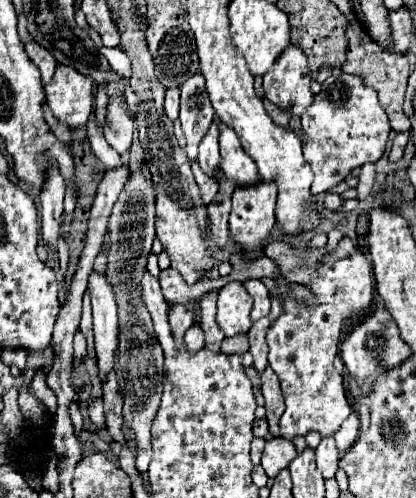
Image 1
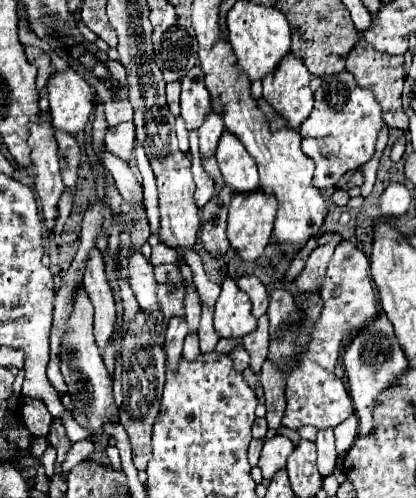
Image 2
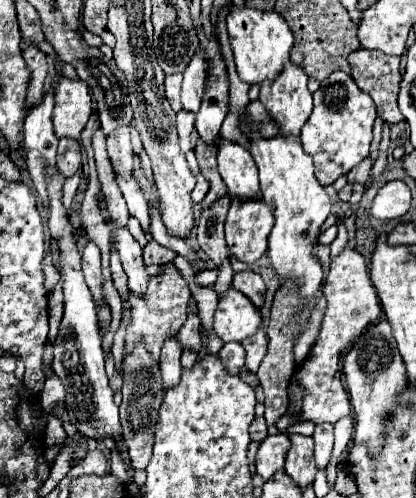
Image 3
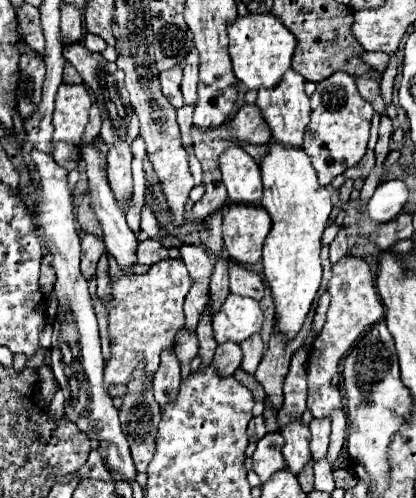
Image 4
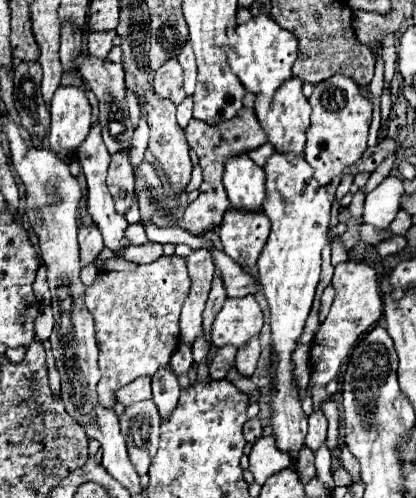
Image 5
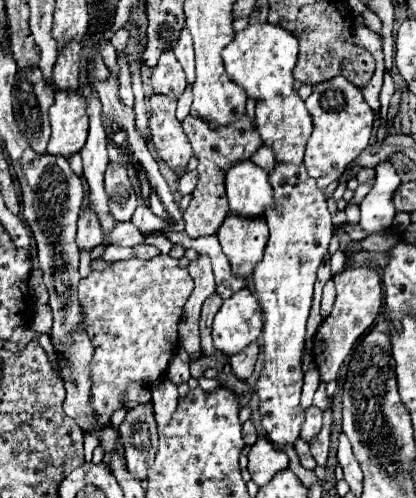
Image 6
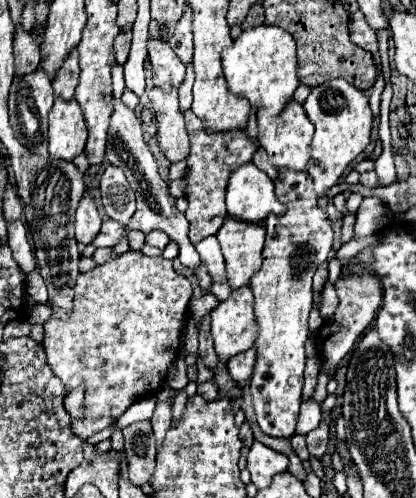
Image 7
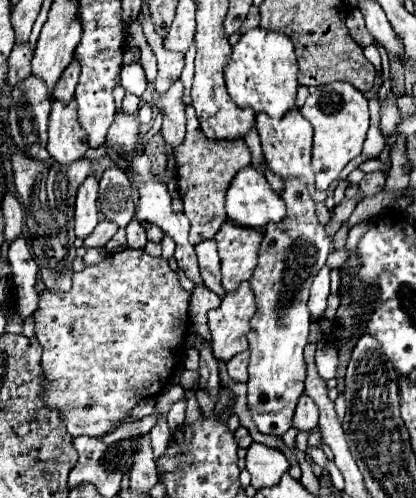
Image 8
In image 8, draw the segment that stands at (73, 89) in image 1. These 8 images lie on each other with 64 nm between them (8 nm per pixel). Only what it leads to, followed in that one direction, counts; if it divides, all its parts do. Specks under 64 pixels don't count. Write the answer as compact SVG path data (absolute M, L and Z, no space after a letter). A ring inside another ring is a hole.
M54 100L48 122L48 152L60 164L72 164L88 150L86 132L78 124L76 100L62 104Z

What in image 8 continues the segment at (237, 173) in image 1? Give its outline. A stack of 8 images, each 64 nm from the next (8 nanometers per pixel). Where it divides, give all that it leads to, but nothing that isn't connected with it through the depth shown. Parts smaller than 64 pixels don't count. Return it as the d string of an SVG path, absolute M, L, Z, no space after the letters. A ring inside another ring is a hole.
M246 166L230 182L230 188L226 192L226 214L234 224L262 230L268 222L280 222L286 214L286 206L280 200L280 196L266 182L264 172L252 168L252 166Z

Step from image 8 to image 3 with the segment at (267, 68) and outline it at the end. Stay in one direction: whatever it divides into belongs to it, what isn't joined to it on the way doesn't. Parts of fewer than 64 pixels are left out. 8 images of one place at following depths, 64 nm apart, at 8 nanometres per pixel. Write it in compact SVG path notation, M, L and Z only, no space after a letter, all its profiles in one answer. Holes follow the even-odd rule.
M232 8L228 14L228 34L230 34L230 44L236 60L236 70L238 76L248 82L248 84L262 84L266 80L274 80L278 72L284 68L288 62L290 48L294 44L292 32L286 24L286 20L270 10L258 10L258 8Z

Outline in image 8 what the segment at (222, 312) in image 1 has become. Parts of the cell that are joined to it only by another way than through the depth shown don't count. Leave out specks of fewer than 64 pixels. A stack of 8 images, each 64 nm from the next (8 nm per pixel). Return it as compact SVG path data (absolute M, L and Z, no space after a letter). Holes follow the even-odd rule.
M248 282L222 298L222 304L208 312L208 326L212 334L212 348L218 360L228 362L236 354L248 350L246 334L250 332L250 318L256 312L256 300Z

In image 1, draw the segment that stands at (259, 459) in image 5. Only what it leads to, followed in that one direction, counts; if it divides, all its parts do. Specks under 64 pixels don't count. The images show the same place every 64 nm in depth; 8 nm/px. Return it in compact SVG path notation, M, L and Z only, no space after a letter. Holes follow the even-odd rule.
M272 438L266 442L264 454L262 454L262 468L270 478L276 478L276 474L290 466L290 462L296 458L296 448L290 440L284 438Z

